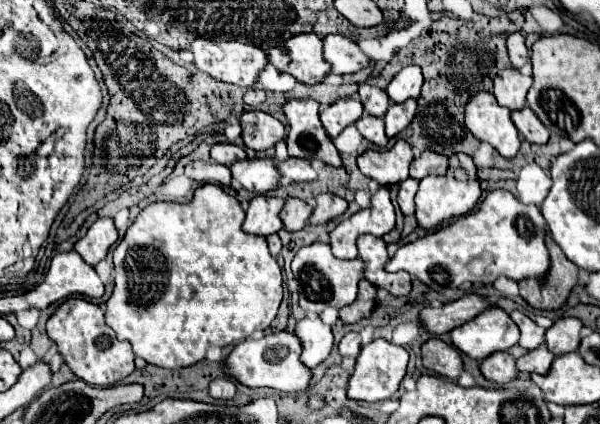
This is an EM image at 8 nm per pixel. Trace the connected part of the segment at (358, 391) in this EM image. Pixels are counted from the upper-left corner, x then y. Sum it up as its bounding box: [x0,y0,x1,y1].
[347,339,409,403]

